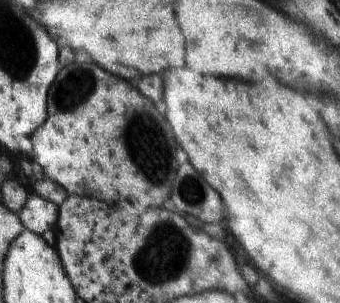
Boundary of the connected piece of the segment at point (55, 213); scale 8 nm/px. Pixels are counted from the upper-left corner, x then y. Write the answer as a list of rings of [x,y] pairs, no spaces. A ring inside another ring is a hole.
[[[34,193],[28,196],[24,209],[20,209],[17,216],[25,227],[42,235],[44,231],[54,230],[59,219],[59,206]]]

